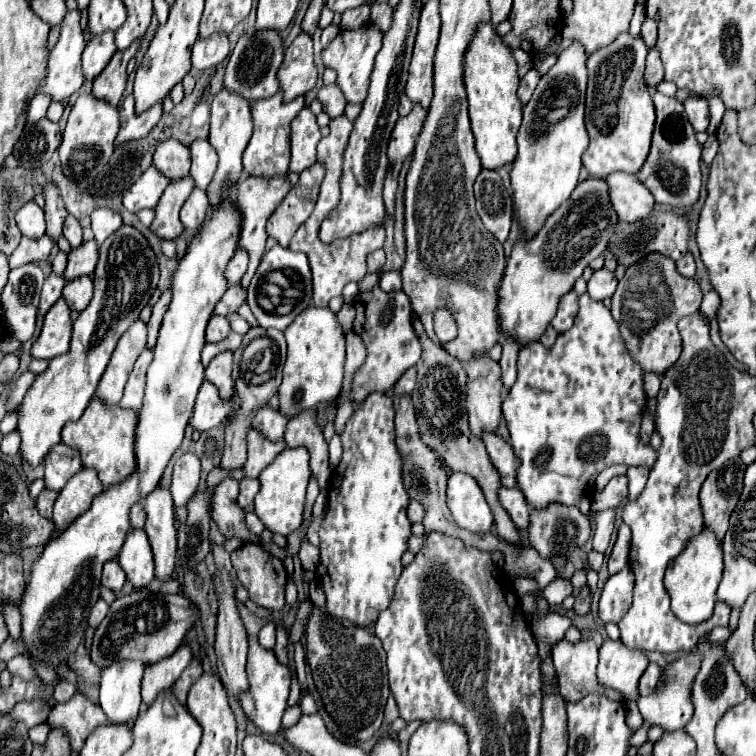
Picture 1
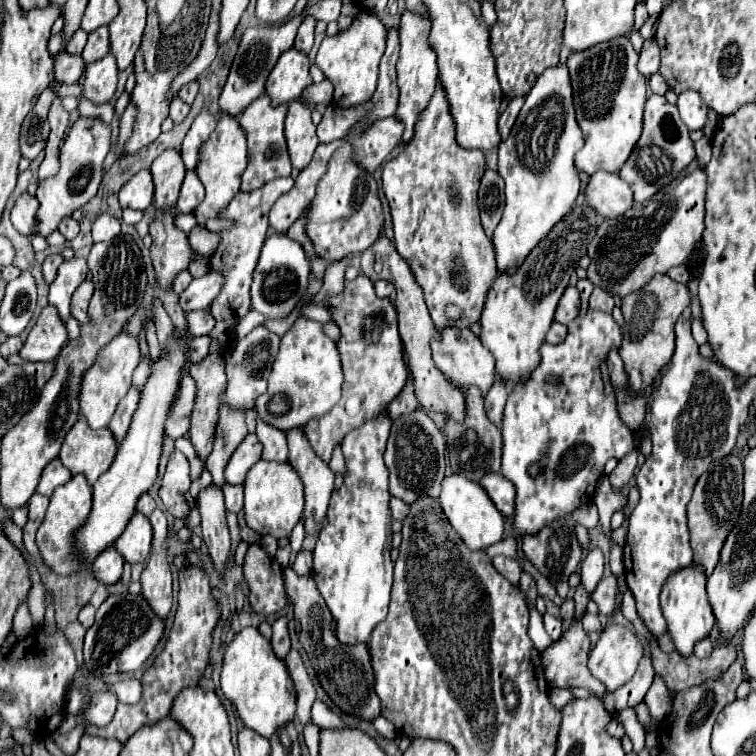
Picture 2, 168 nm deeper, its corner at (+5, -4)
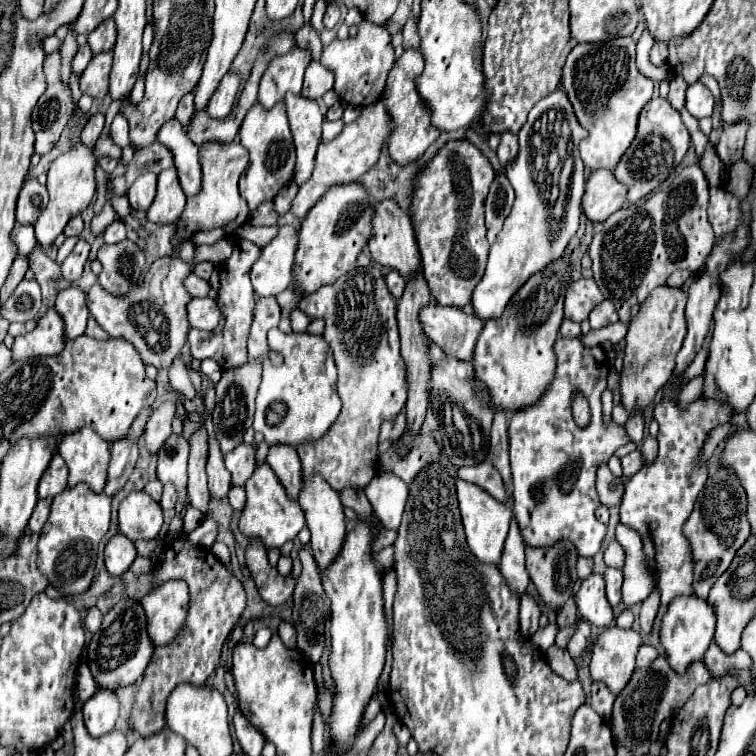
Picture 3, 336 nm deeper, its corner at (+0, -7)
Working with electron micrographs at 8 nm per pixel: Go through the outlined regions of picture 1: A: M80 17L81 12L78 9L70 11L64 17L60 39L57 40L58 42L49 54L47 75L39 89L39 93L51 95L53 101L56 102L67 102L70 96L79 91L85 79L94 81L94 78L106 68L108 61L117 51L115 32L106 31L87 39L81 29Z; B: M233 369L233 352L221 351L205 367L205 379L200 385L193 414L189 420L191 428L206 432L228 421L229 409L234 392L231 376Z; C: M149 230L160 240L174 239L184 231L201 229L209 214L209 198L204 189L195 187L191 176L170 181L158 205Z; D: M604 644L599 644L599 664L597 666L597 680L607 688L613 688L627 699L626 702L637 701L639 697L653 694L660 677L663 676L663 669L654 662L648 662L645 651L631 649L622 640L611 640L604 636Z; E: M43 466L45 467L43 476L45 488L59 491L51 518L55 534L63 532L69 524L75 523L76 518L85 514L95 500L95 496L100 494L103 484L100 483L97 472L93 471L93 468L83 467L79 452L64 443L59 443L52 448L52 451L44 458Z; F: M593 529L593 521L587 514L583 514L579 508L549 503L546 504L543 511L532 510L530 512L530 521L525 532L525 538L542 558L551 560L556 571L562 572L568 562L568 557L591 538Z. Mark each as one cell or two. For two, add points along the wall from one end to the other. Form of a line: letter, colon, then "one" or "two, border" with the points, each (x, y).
A: two, border (87, 39), (80, 56), (81, 69), (85, 78)
B: two, border (205, 379), (215, 387), (216, 393), (222, 399), (230, 400)
C: two, border (195, 187), (181, 205), (178, 215), (185, 230)
D: two, border (649, 663), (643, 669), (637, 682), (637, 690), (640, 696)
E: two, border (83, 467), (71, 477), (58, 490)
F: one

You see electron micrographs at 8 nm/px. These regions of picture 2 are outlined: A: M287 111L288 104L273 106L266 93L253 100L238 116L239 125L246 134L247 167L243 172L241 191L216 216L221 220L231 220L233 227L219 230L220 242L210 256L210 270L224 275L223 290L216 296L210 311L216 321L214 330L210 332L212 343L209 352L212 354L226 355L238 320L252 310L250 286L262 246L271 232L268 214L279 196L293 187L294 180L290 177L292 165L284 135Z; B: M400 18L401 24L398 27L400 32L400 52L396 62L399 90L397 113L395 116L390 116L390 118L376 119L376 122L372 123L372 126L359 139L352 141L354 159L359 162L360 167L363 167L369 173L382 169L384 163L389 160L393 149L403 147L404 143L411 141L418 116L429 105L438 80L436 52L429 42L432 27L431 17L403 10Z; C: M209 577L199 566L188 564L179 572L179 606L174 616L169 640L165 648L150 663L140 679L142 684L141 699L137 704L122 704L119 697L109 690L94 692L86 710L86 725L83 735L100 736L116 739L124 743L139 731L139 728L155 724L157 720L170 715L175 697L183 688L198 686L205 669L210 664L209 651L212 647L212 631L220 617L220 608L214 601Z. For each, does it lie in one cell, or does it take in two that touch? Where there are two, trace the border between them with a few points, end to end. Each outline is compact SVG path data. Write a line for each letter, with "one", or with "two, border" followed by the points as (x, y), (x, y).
A: two, border (289, 177), (281, 176), (256, 189), (241, 191)
B: two, border (394, 116), (403, 125), (402, 140), (404, 142)
C: two, border (120, 703), (116, 706), (114, 714), (107, 725), (86, 725)

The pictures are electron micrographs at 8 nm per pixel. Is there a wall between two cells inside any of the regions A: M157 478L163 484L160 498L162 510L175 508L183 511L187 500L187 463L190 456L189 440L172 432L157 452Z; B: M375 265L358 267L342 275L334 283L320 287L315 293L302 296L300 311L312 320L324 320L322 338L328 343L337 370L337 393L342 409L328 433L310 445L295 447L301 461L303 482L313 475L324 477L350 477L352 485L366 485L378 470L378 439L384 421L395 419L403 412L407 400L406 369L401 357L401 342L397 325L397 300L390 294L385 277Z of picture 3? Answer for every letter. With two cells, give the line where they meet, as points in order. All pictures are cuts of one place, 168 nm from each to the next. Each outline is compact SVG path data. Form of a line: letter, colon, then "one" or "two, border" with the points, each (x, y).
A: two, border (164, 487), (171, 483), (176, 488), (175, 507)
B: one

